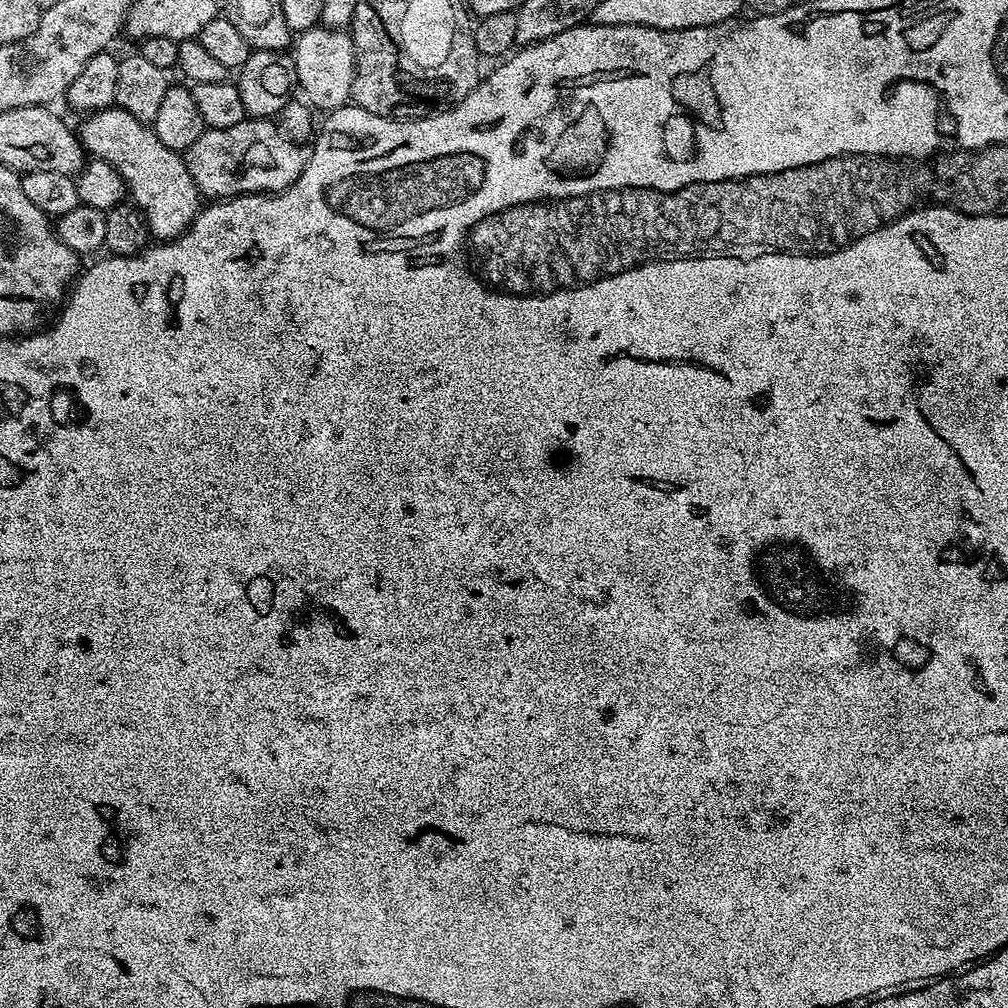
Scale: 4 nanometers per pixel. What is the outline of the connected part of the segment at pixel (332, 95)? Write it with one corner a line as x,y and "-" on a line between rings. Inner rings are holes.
317,26
299,33
295,37
294,47
290,55
296,63
296,84
304,91
303,99
307,101
313,109
321,108
324,114
333,112
335,108
343,108
352,98
352,83
356,73
356,51
352,45
351,35
347,31
339,28
330,28
327,26

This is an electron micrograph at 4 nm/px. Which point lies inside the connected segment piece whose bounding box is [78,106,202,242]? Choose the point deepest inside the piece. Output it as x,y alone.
157,180

